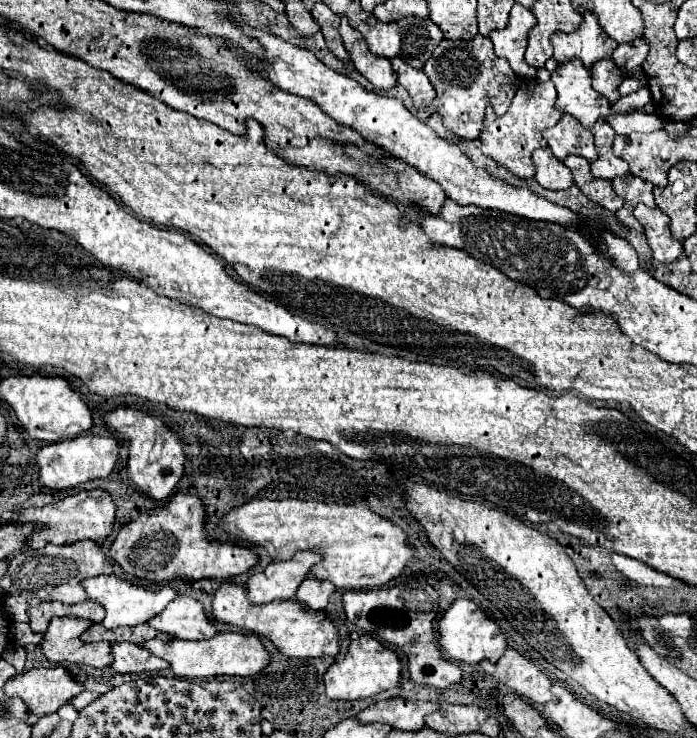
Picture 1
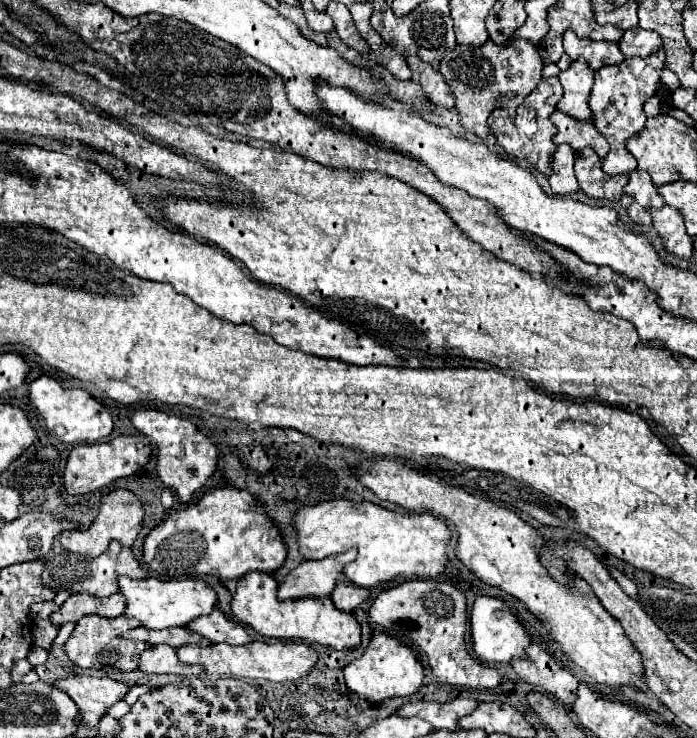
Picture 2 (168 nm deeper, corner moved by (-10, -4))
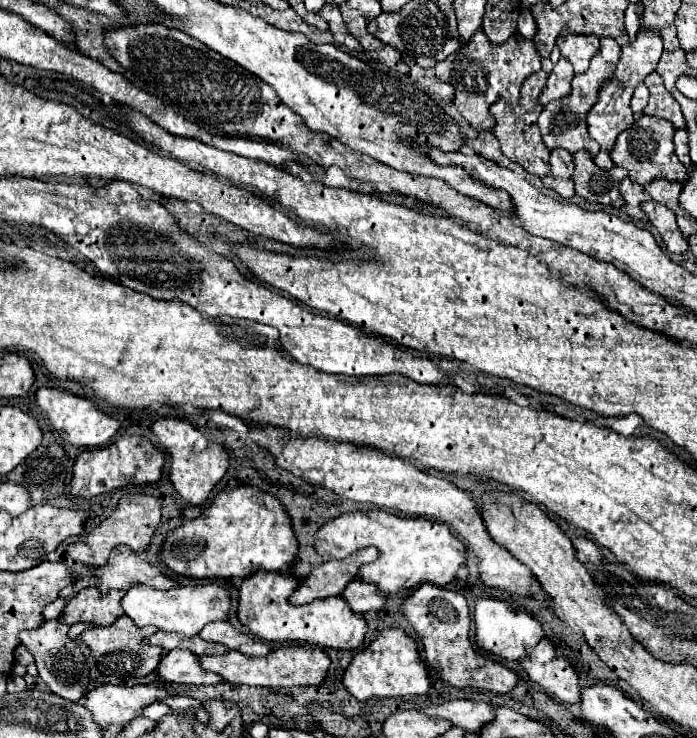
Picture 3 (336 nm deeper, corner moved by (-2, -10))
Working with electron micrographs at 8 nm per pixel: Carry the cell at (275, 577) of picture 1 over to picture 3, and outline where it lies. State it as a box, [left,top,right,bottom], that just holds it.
[289,547,377,605]

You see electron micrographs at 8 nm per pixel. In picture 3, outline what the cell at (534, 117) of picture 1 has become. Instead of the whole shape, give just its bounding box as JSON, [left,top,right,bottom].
[491,71,549,177]

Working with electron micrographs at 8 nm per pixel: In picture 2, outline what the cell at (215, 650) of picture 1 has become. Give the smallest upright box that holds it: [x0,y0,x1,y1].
[177,641,319,683]

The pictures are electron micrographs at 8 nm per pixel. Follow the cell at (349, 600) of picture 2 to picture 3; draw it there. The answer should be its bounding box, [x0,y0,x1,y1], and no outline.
[343,579,385,613]

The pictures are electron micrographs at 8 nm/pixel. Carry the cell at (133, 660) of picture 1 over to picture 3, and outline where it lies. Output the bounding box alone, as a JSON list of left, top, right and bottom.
[157,649,221,683]

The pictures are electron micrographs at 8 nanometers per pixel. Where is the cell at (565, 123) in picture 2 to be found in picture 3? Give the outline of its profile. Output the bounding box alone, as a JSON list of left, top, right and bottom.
[539,39,621,157]

